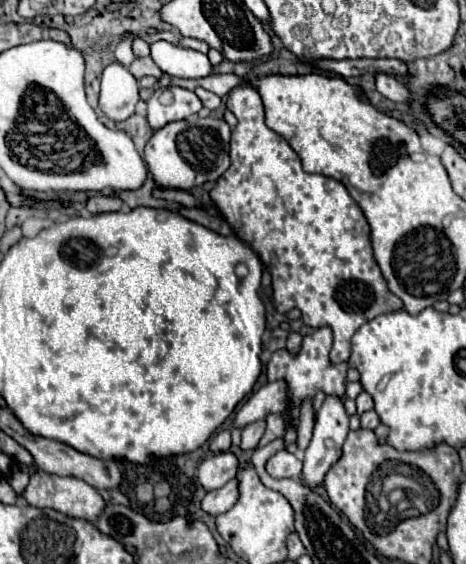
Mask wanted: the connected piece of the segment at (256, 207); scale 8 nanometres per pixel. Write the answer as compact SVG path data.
M249 85L231 89L227 95L227 109L237 117L237 125L229 141L231 165L209 191L211 201L231 225L235 235L245 241L269 267L273 275L275 309L279 313L287 313L293 307L301 309L303 323L313 329L329 325L335 345L335 349L331 349L331 361L343 363L351 355L351 337L363 323L373 321L377 315L403 309L401 299L389 291L377 261L373 259L369 223L343 183L303 171L299 155L281 135L265 125L263 101L257 89Z

